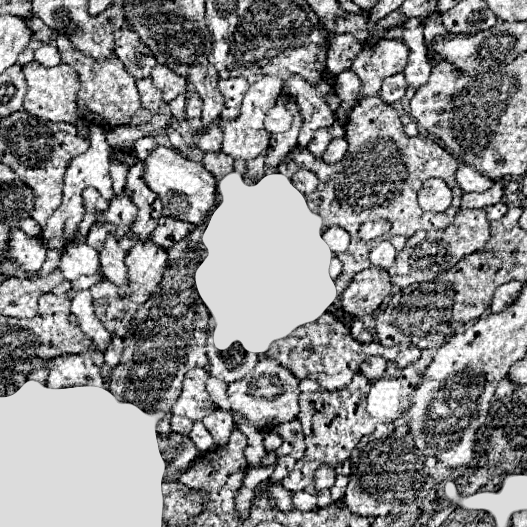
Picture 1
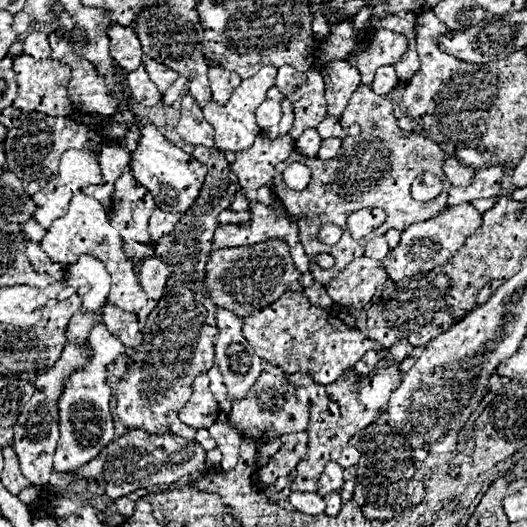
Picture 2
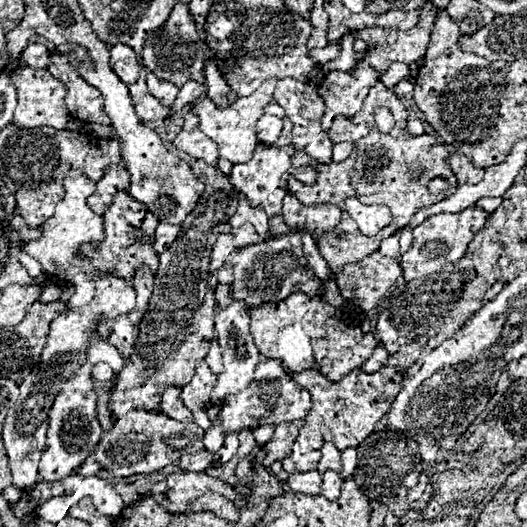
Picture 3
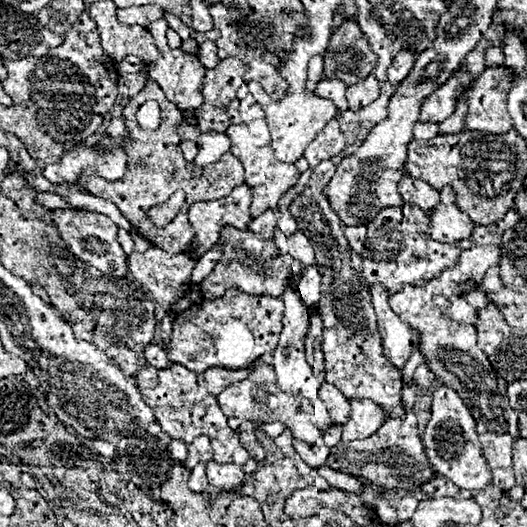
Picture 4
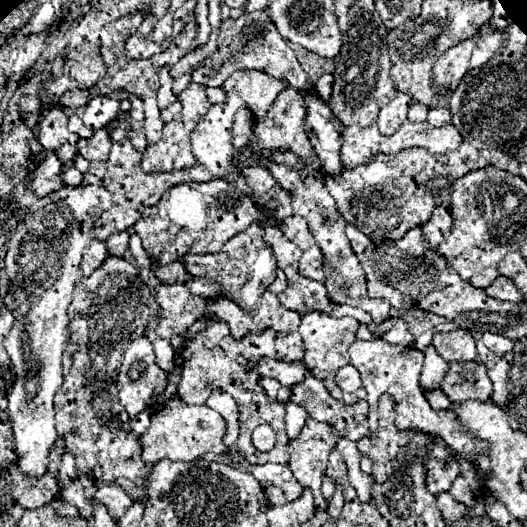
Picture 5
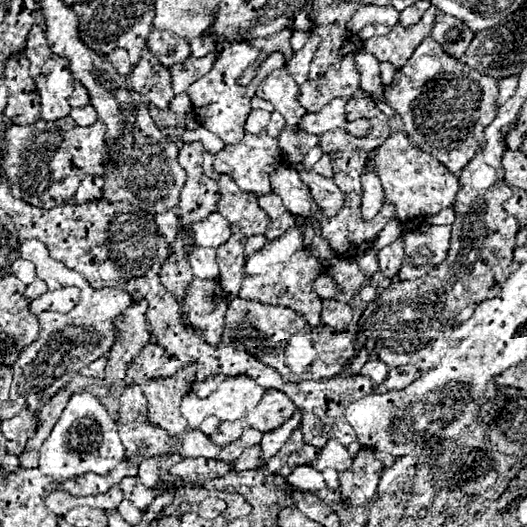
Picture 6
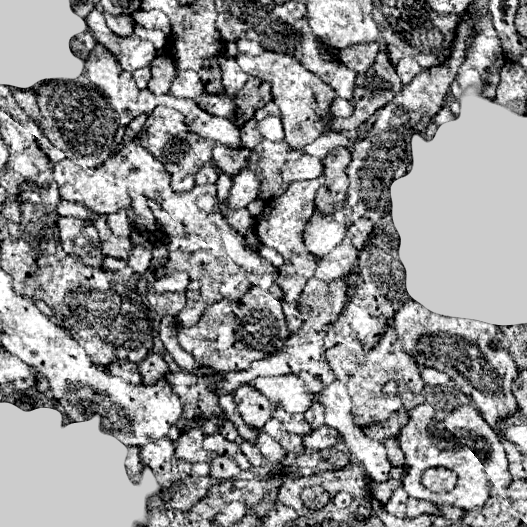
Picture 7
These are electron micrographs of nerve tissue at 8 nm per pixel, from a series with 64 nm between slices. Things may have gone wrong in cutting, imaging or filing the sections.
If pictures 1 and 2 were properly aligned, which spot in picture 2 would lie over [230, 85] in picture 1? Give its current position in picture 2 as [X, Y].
[223, 78]

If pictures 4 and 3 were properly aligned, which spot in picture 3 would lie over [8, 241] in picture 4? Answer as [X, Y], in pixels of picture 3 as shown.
[520, 244]

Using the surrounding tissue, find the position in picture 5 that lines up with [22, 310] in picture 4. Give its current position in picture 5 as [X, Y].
[41, 365]

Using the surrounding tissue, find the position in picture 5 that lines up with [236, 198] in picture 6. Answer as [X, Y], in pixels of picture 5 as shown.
[319, 304]

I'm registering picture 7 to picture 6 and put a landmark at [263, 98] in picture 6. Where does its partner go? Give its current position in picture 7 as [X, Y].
[264, 105]

